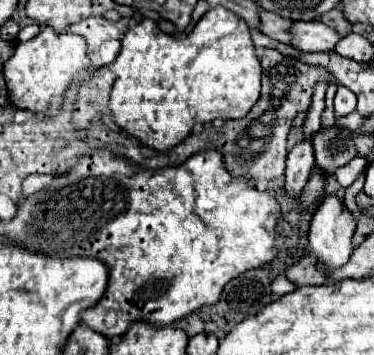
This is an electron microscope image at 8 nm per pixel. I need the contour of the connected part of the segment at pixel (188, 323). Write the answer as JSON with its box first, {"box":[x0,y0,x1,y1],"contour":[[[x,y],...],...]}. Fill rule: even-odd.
{"box":[172,312,204,336],"contour":[[[196,312],[194,314],[188,314],[188,316],[180,318],[180,320],[176,320],[172,326],[184,330],[188,336],[196,336],[196,334],[204,332],[204,322],[202,322],[202,318]]]}

